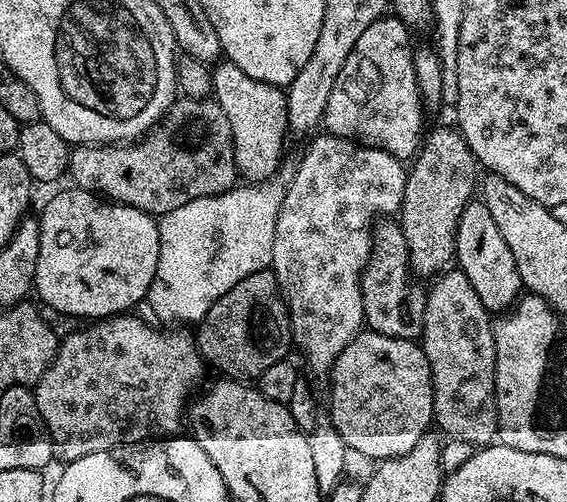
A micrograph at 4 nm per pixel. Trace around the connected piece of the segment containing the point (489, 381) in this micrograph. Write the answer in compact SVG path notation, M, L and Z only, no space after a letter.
M458 268L444 271L433 283L433 288L427 292L421 347L433 378L434 423L448 437L469 441L479 448L487 447L496 439L499 423L496 414L496 342L493 320L463 271Z

